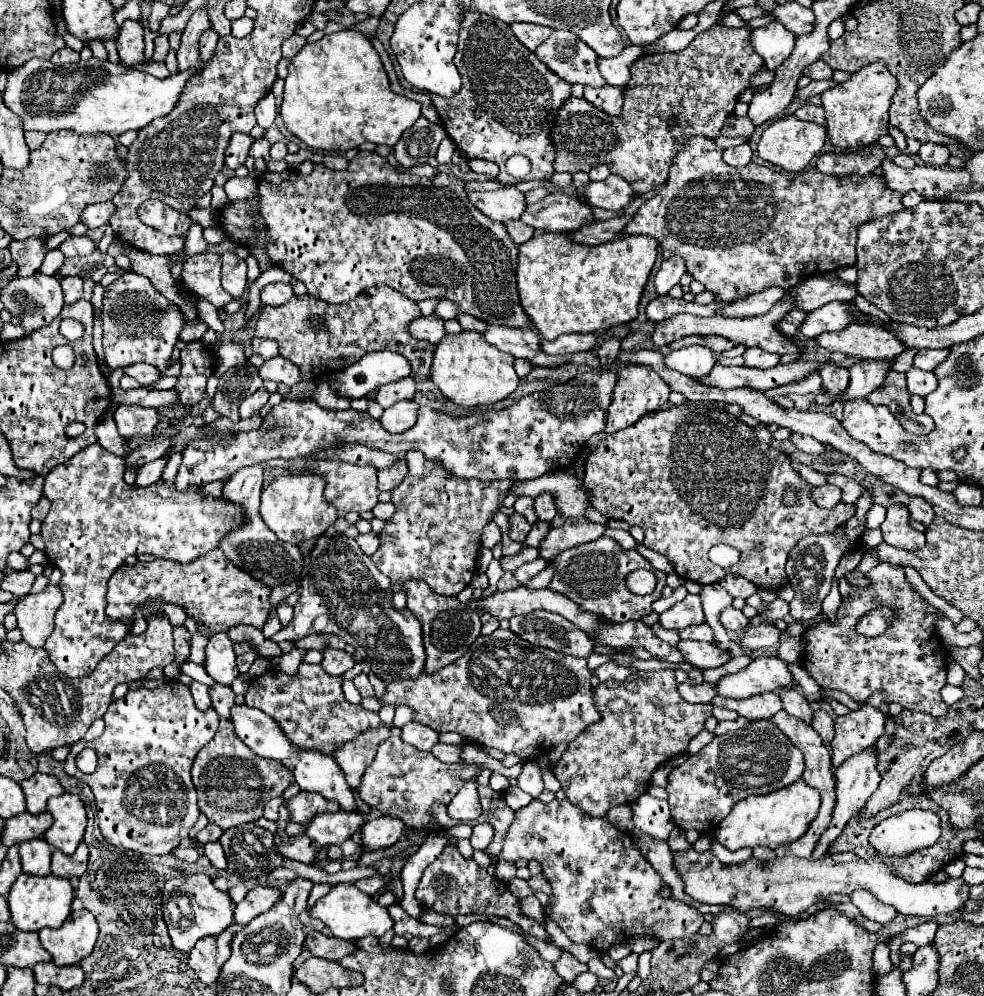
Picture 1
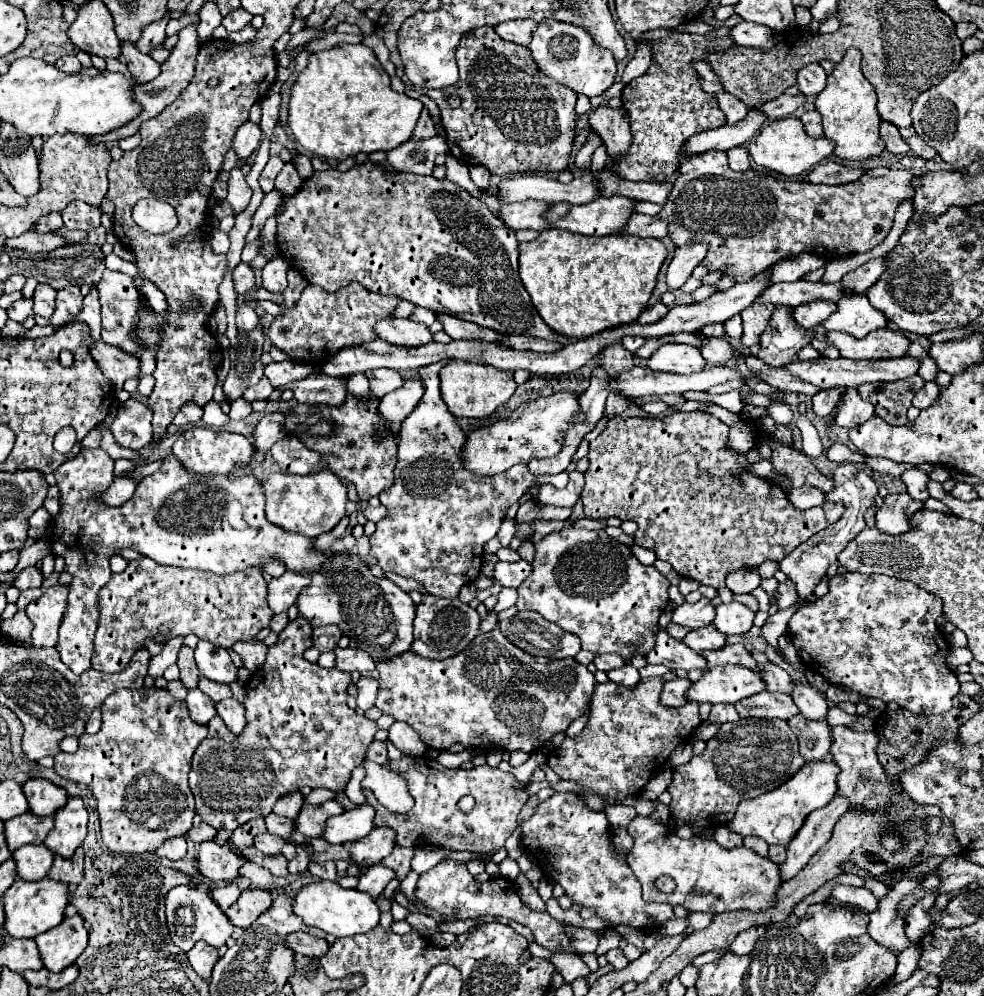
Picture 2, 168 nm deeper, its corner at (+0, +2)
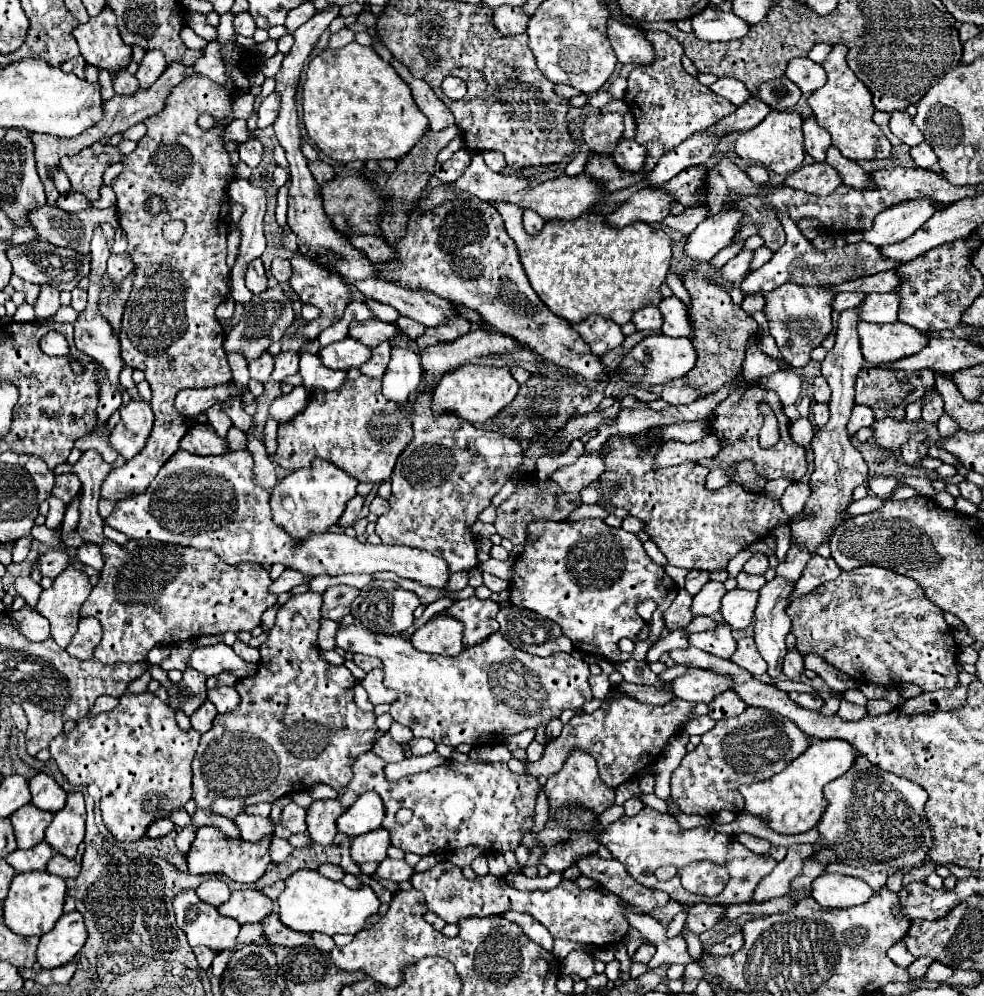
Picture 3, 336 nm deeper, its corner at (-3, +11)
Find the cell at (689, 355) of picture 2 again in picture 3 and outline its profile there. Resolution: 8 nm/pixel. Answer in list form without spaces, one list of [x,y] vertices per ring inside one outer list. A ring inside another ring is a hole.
[[[645,337],[637,347],[633,347],[625,359],[621,361],[621,369],[619,369],[619,377],[627,383],[641,383],[641,385],[663,385],[669,383],[673,379],[683,377],[685,373],[689,373],[695,365],[695,349],[691,345],[691,341],[687,337]]]

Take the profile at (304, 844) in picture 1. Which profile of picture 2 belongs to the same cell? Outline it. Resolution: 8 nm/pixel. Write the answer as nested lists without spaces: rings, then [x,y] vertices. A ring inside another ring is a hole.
[[[264,832],[264,834],[256,836],[256,842],[254,842],[254,846],[256,846],[260,852],[272,854],[272,856],[274,856],[274,854],[280,854],[282,848],[284,848],[284,844],[286,844],[284,838],[274,836],[274,834],[270,834],[270,832]]]

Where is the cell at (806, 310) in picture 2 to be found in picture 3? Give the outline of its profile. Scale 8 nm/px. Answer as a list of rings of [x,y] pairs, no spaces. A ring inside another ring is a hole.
[[[839,293],[837,299],[833,301],[833,309],[845,311],[851,307],[857,307],[865,299],[865,293]]]

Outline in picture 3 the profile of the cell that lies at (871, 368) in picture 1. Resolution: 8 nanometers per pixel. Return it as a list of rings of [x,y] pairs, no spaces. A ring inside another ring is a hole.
[[[855,405],[855,407],[853,407],[853,415],[851,415],[849,423],[847,423],[847,433],[849,433],[849,437],[853,439],[855,433],[857,433],[861,427],[871,427],[873,421],[875,421],[875,419],[873,419],[871,409],[867,409],[865,405]]]

